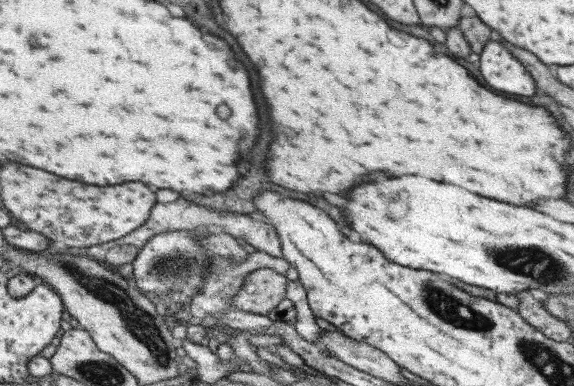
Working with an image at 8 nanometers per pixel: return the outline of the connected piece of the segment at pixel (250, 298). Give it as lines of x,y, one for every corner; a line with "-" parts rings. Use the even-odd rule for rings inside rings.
271,269
251,271
231,299
232,309
268,315
284,298
287,276

